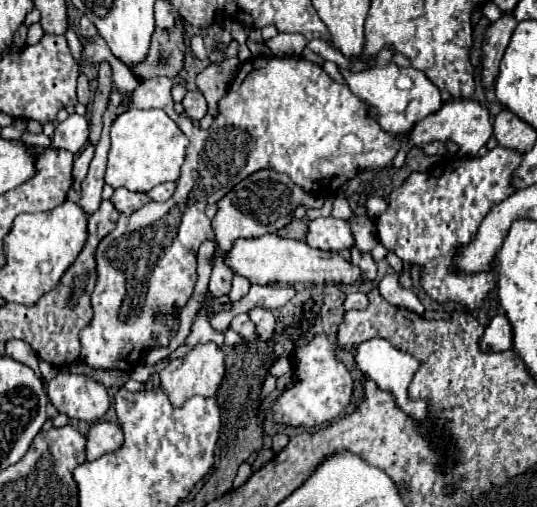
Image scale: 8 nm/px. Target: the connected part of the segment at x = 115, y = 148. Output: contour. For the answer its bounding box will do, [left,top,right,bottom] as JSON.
[106,109,188,193]

